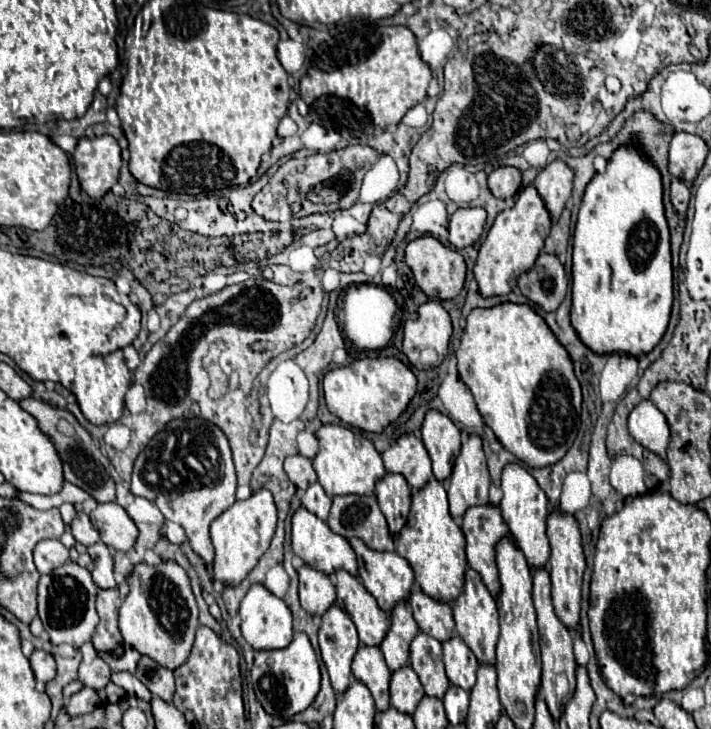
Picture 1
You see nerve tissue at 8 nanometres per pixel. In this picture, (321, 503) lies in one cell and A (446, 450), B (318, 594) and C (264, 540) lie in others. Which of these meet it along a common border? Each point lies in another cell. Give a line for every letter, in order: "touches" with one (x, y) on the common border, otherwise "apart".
A: apart
B: apart
C: apart

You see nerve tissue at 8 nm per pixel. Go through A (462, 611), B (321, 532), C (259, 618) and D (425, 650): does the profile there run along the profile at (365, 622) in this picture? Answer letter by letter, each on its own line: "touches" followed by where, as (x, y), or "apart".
A: apart
B: touches (347, 572)
C: apart
D: apart

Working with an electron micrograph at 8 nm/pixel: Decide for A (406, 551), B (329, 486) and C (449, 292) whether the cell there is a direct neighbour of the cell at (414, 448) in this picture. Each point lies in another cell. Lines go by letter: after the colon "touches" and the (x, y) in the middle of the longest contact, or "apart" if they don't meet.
A: touches (425, 484)
B: touches (383, 463)
C: apart

